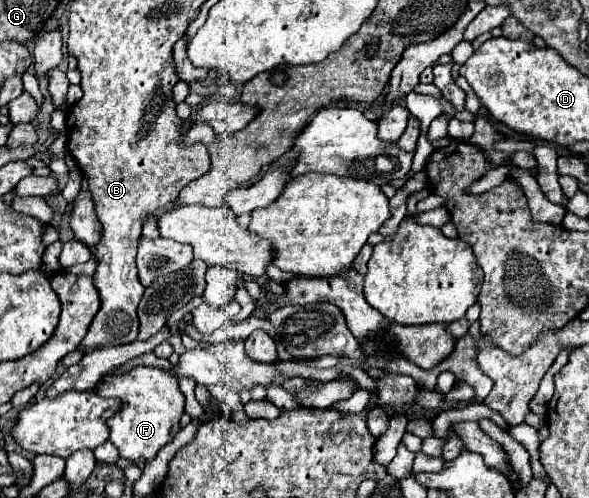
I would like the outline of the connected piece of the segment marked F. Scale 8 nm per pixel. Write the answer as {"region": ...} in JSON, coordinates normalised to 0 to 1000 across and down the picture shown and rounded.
{"region":[[[231,737],[211,753],[183,757],[183,765],[177,765],[177,773],[166,769],[160,785],[173,797],[200,797],[211,805],[211,817],[183,841],[187,886],[211,922],[251,930],[306,865],[306,837],[316,801],[302,777],[302,761],[275,741]]]}

